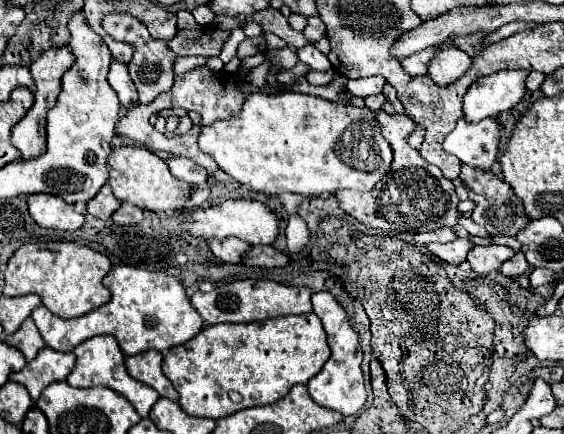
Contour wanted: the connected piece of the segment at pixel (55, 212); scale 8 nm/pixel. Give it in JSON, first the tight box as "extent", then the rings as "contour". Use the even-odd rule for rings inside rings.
{"extent":[28,193,84,231],"contour":[[[34,193],[28,197],[28,211],[32,219],[46,229],[60,229],[60,231],[76,231],[84,223],[84,215],[76,213],[72,205],[68,205],[64,199],[46,195],[46,193]]]}

